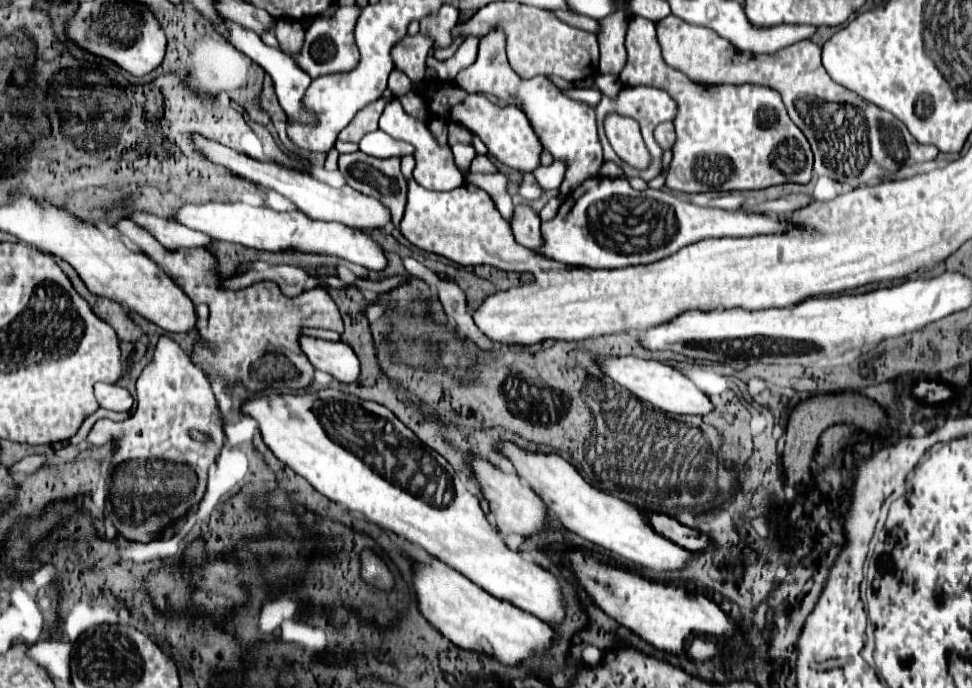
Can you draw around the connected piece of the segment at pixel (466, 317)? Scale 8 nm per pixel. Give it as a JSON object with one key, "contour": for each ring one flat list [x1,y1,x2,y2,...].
{"contour":[[439,280,437,282,437,292,439,292,439,298,443,302,443,308,447,312,447,316,453,320,453,324,481,350,485,352,491,352,493,346,491,342,481,336,481,334,475,334,475,324,473,324,473,318,471,318,471,312,467,310,467,302,465,302,465,292,461,288,457,288,457,284,453,282,445,282,445,280]]}

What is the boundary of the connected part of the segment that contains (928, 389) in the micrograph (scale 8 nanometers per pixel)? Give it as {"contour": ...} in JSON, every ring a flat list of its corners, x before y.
{"contour":[[922,380,914,386,912,396,932,403,950,400,955,396,955,393,951,387,942,384,942,382]]}

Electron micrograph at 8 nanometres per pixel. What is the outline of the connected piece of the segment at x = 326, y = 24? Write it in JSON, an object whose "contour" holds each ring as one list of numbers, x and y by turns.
{"contour":[[339,6,333,16,317,16,311,20,309,28,305,30,305,40,299,52,291,54,295,64,303,68,311,78,331,74,331,72,343,72,347,68,355,68,355,60,359,60,359,50,353,42,353,28,357,14,361,12,359,6]]}

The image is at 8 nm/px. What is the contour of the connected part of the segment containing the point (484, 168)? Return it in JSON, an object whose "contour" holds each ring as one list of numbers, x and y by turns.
{"contour":[[477,154,477,156,473,158,469,170,471,170,471,172,497,172,497,168,493,166,493,162,491,162,487,156,483,156,483,154]]}

